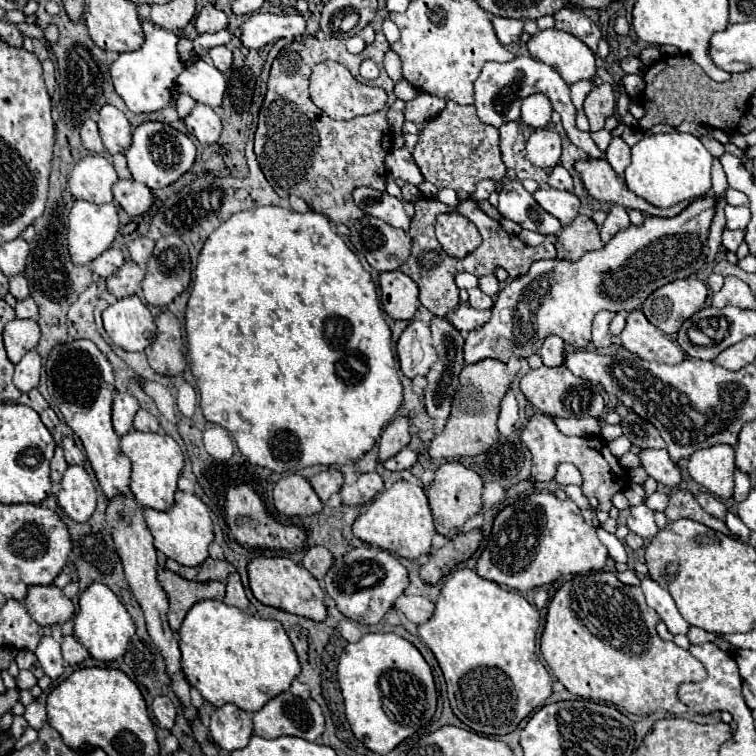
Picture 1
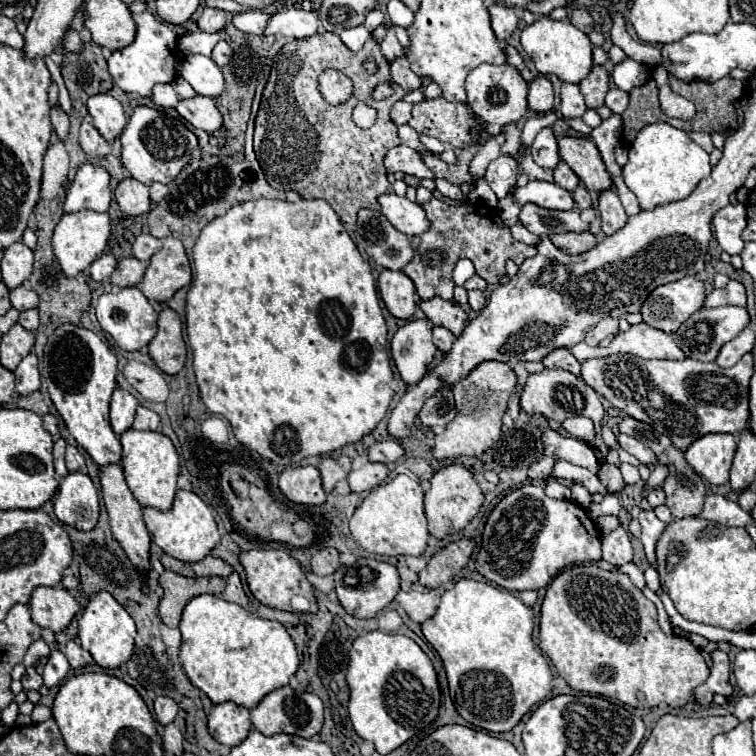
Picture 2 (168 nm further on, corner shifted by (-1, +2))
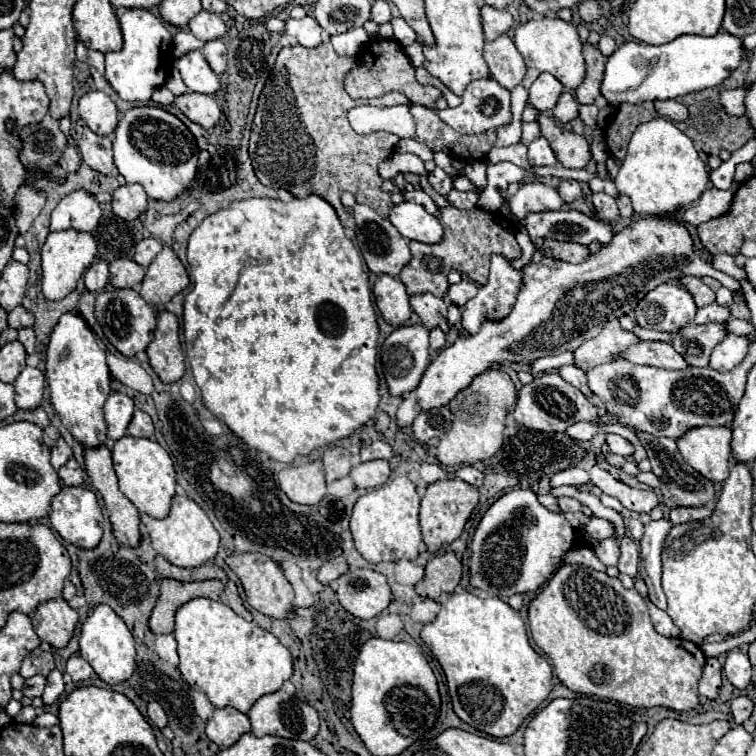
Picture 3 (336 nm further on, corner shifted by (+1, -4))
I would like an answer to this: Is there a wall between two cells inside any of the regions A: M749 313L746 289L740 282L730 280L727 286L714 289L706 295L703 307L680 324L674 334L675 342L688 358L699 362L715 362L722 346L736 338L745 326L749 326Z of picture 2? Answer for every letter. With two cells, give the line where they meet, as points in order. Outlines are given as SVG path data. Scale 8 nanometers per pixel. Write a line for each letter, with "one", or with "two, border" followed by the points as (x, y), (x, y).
A: two, border (703, 307), (716, 307), (724, 304), (746, 307)

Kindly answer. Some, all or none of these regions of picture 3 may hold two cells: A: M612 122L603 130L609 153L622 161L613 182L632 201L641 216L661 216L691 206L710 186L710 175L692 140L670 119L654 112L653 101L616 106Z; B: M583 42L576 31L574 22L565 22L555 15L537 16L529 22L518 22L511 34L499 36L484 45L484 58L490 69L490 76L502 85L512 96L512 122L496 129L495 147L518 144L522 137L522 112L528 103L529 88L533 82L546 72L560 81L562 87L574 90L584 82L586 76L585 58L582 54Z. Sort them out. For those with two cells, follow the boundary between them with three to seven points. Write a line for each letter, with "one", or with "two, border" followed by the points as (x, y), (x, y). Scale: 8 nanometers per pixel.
A: two, border (659, 117), (643, 121), (632, 132), (622, 161)
B: two, border (511, 33), (515, 48), (525, 61), (526, 70), (522, 79), (509, 93)

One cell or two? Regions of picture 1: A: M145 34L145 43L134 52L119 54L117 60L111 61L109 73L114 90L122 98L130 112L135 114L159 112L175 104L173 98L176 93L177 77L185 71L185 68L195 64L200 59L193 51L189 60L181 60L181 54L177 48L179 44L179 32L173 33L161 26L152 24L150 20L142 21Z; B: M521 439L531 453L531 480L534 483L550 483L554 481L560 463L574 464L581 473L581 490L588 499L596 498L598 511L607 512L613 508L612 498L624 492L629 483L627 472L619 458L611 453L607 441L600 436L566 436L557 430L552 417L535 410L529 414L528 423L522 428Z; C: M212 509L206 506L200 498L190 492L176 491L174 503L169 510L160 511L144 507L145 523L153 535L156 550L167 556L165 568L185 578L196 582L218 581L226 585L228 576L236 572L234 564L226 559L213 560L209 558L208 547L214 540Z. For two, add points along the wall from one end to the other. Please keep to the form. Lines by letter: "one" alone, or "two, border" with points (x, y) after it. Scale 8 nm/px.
A: one
B: one
C: two, border (208, 557), (194, 566), (184, 565), (174, 559), (168, 559)

